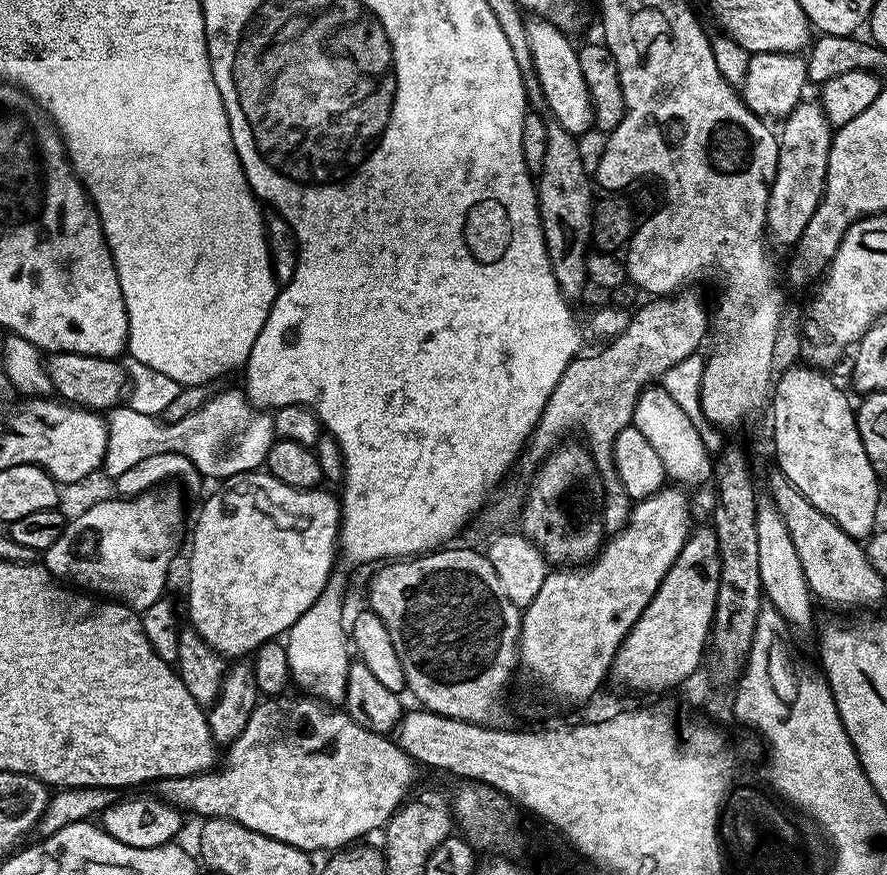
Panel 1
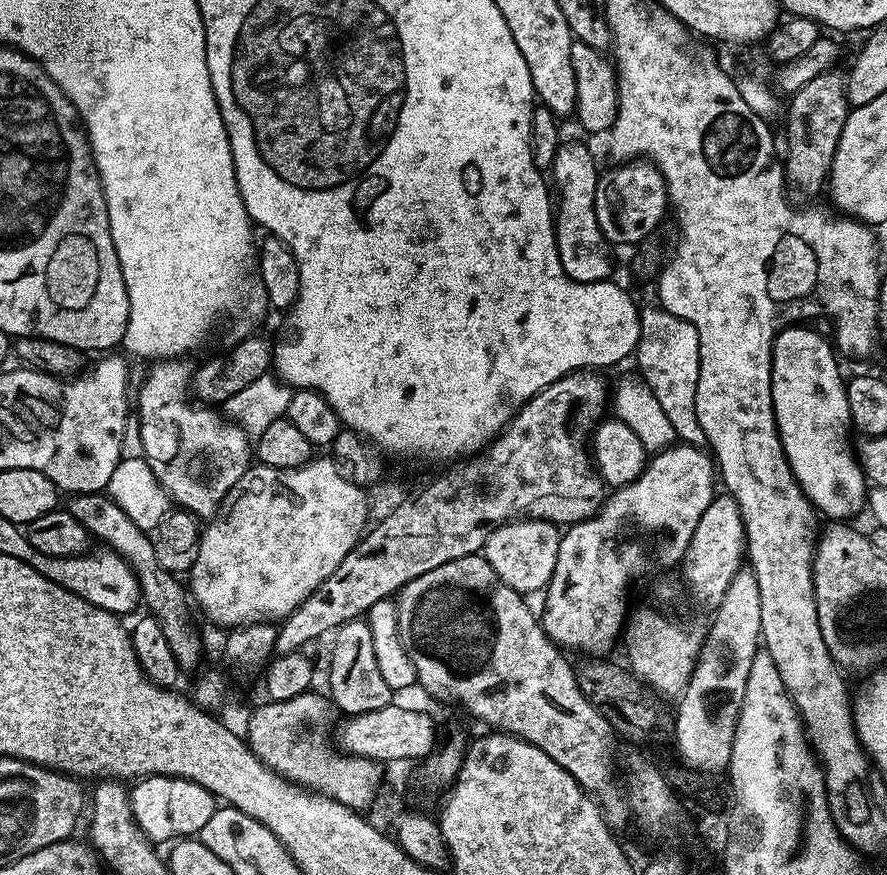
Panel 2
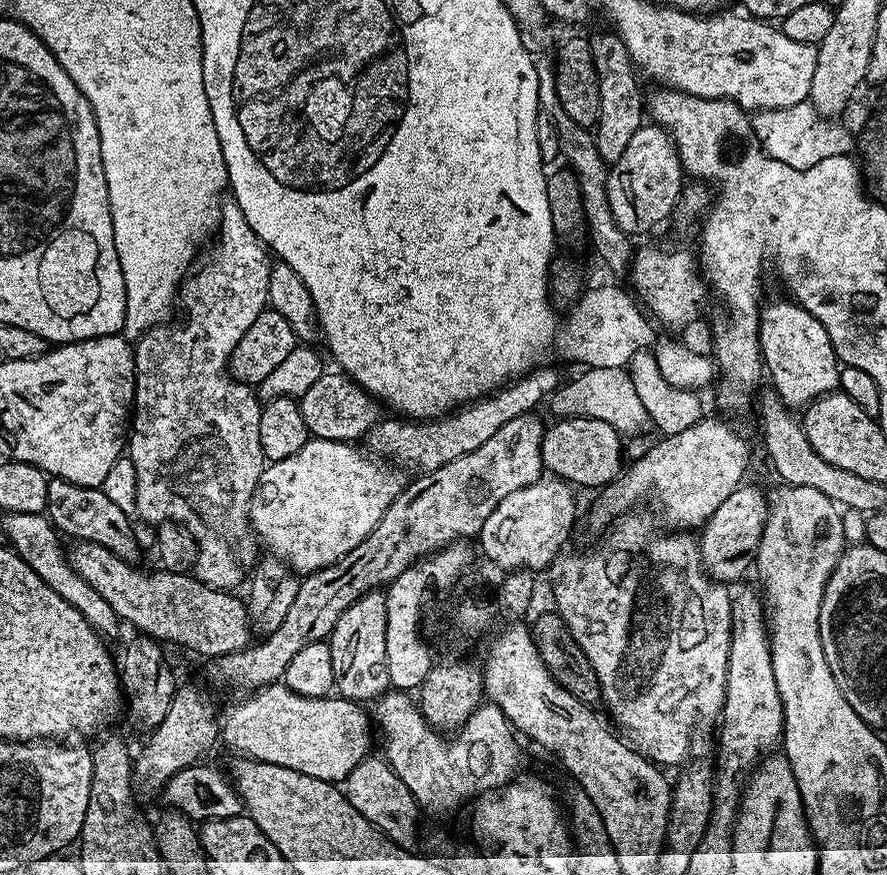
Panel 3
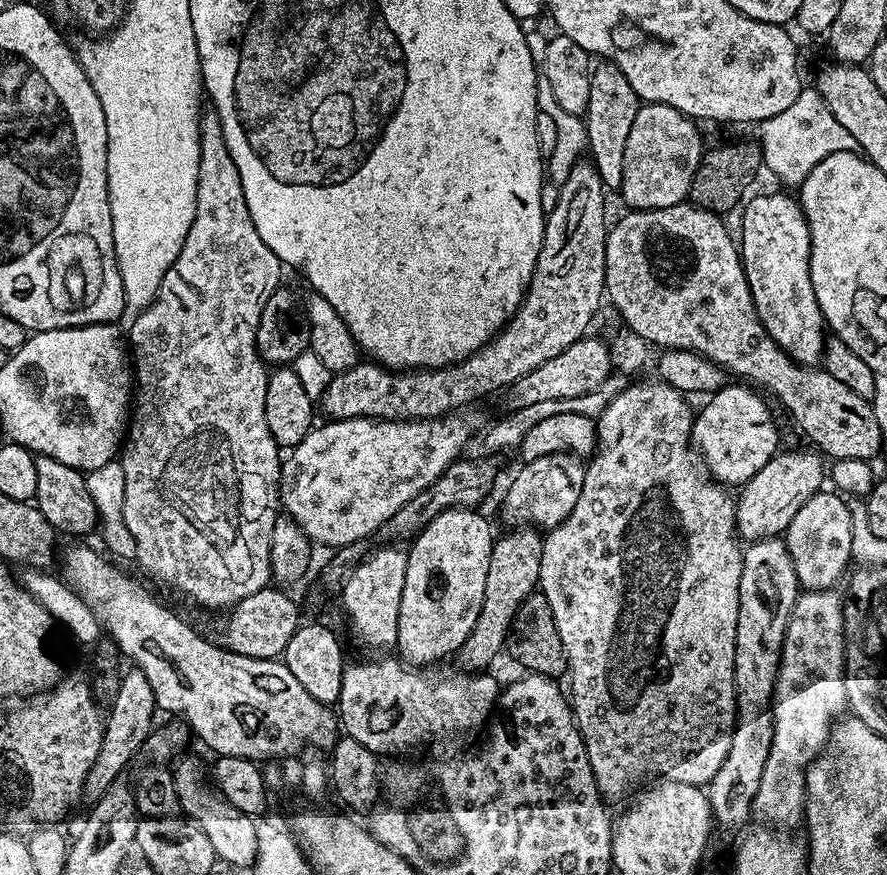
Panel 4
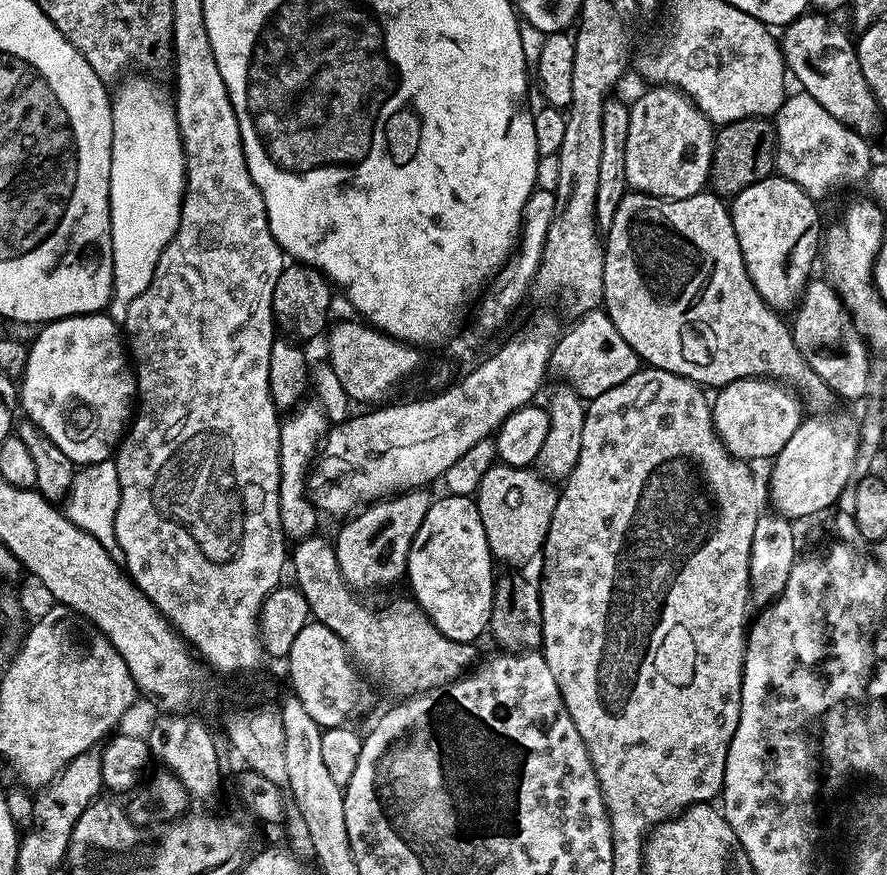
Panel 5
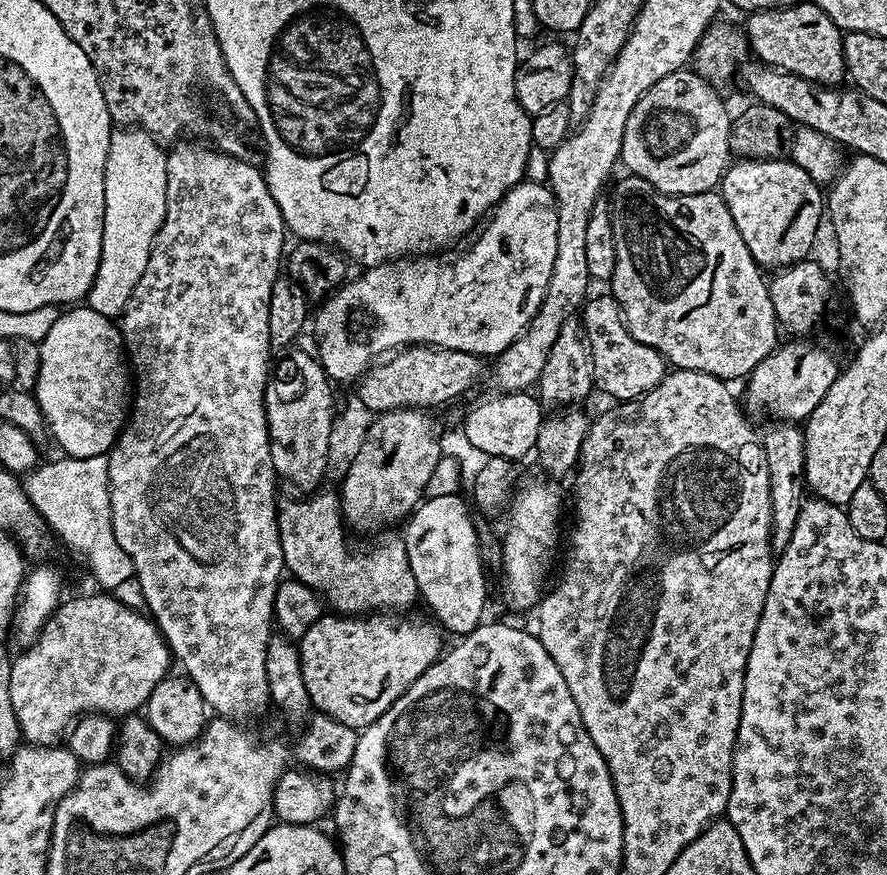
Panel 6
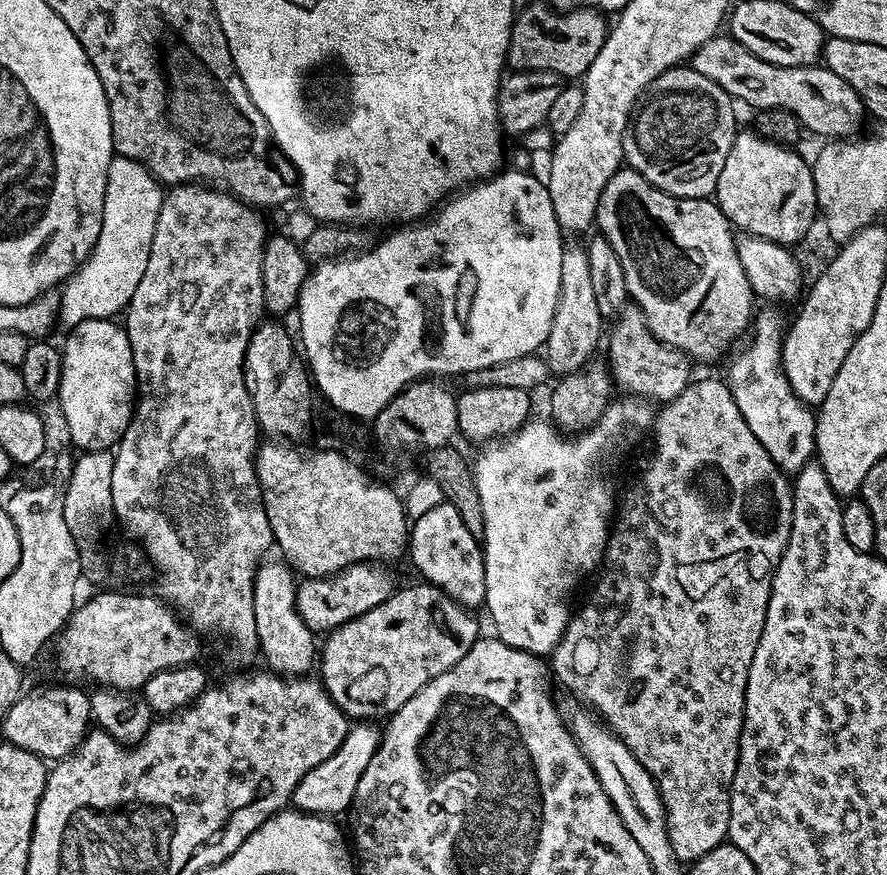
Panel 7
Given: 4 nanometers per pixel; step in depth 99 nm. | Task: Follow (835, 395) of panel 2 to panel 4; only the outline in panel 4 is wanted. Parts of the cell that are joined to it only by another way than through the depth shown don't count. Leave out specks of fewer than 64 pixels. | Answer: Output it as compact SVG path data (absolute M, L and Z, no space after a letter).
M768 192L765 196L756 196L743 205L744 221L738 232L740 261L744 264L744 273L754 298L754 306L762 326L774 338L774 342L796 364L816 366L821 363L826 347L826 325L824 315L814 298L814 286L810 282L810 230L808 219L800 209L799 199L784 192Z

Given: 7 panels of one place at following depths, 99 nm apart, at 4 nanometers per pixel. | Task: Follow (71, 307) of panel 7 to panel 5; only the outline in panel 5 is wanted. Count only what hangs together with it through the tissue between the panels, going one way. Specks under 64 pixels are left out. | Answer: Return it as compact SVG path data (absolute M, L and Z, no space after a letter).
M136 74L133 80L125 79L112 102L112 161L110 162L110 206L112 207L112 297L106 309L113 320L126 318L128 303L154 278L162 250L174 238L180 201L186 187L184 182L184 143L180 141L180 127L176 121L173 97L160 84L147 80L147 75Z

